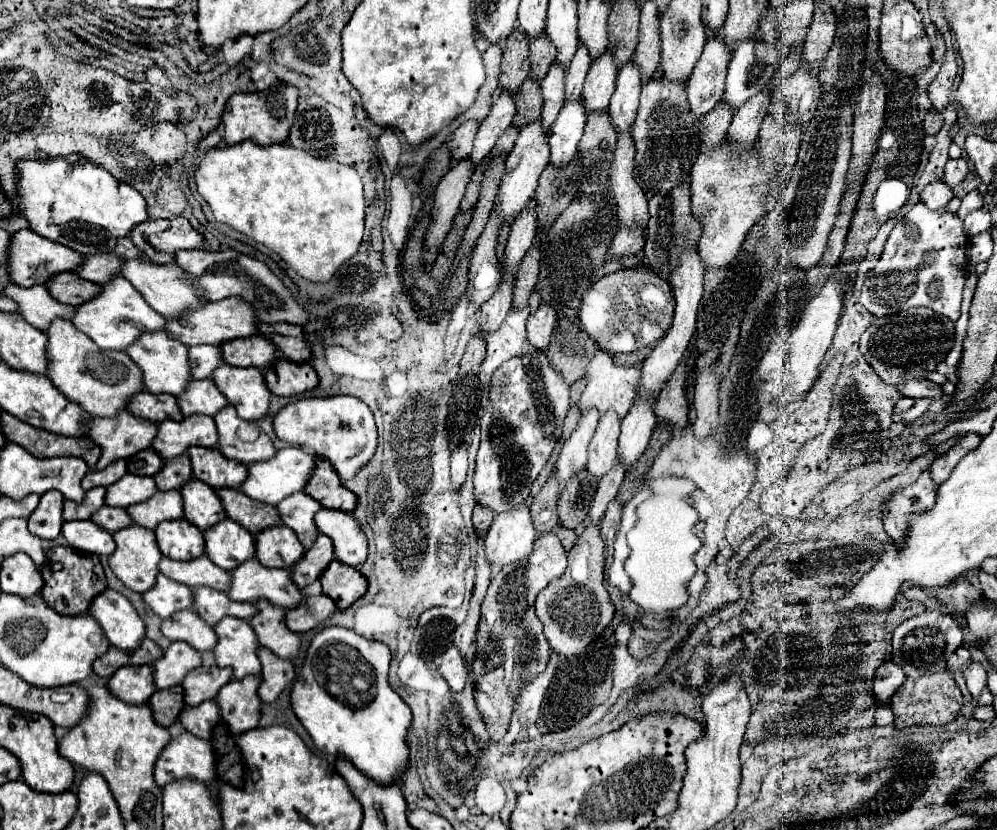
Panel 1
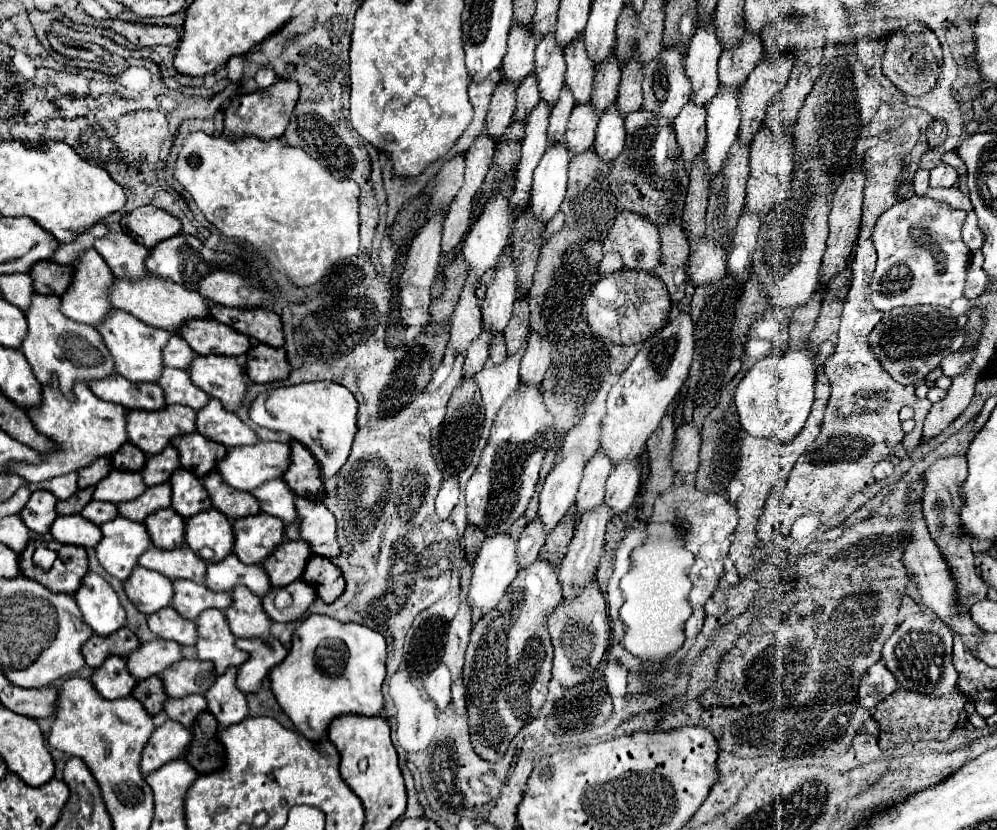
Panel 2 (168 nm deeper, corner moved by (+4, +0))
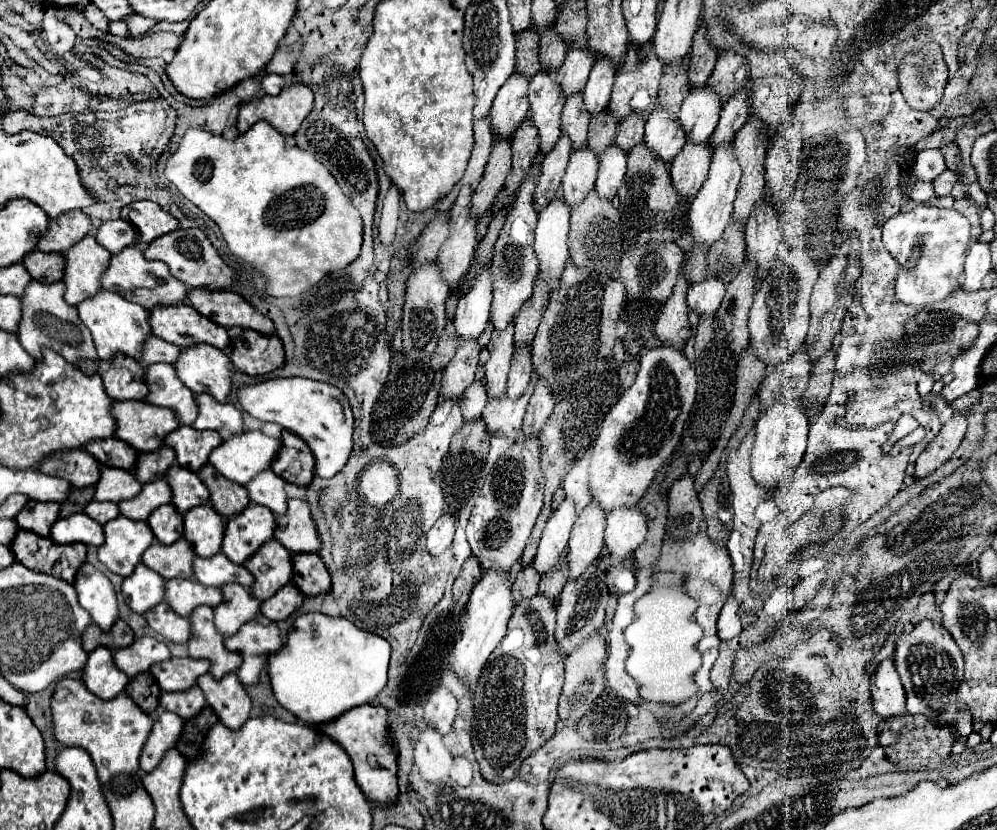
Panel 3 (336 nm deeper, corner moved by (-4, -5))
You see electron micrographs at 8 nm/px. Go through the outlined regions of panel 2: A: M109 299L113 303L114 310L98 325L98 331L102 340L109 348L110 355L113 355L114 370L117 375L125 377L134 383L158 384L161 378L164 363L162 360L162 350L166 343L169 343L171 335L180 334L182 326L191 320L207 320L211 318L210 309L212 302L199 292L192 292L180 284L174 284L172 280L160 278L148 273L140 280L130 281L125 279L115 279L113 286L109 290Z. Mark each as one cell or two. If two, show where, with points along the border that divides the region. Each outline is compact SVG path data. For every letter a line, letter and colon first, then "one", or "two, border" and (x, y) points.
A: two, border (114, 309), (120, 308), (152, 327), (164, 329), (170, 335)

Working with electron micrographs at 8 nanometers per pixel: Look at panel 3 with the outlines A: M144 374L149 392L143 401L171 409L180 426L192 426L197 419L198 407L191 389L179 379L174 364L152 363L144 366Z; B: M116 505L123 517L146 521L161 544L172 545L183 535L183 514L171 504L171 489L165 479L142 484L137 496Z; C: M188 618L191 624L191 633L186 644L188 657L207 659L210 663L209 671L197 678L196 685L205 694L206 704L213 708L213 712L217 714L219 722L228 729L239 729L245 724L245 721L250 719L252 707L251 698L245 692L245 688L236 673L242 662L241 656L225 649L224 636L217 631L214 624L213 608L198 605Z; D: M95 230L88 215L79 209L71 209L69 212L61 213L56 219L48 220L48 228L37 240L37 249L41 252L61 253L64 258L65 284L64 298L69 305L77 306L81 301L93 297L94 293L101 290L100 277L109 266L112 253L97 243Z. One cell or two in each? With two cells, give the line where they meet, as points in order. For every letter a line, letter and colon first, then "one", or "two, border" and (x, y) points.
A: one
B: two, border (170, 503), (157, 506), (148, 515), (146, 520)
C: two, border (207, 672), (215, 679), (219, 679), (228, 672), (235, 672)
D: two, border (92, 235), (88, 233), (61, 253)

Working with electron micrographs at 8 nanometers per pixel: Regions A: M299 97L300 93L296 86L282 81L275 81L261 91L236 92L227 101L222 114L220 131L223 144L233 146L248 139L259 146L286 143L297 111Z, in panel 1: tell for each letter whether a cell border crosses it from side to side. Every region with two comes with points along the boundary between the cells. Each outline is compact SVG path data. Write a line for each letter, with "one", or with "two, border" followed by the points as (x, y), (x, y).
A: one

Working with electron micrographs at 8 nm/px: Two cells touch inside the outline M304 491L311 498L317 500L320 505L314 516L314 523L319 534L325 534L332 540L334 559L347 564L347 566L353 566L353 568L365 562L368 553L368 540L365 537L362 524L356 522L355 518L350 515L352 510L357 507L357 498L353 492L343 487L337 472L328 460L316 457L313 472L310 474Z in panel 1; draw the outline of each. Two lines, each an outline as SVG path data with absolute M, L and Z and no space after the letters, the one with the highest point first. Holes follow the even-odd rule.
M316 457L315 465L304 491L317 500L320 507L351 513L357 507L353 492L343 487L337 472L328 460Z
M319 507L314 523L319 534L332 540L334 559L353 568L365 562L368 540L362 524L356 522L350 513Z

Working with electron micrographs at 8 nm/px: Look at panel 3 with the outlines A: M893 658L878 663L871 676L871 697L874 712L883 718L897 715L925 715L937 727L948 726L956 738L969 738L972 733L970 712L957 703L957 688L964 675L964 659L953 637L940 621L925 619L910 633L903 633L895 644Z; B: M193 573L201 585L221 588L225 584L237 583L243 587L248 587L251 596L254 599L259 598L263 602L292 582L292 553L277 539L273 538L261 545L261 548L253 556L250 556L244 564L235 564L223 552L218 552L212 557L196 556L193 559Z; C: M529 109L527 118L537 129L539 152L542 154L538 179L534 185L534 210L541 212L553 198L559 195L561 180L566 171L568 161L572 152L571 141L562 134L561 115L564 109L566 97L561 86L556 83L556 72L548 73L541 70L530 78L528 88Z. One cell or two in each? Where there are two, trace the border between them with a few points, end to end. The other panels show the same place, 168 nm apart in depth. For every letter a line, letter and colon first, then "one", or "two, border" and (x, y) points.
A: two, border (893, 657), (894, 666), (905, 691), (906, 713)
B: two, border (244, 564), (244, 568), (253, 578), (250, 588)
C: two, border (561, 133), (552, 149), (543, 155)

